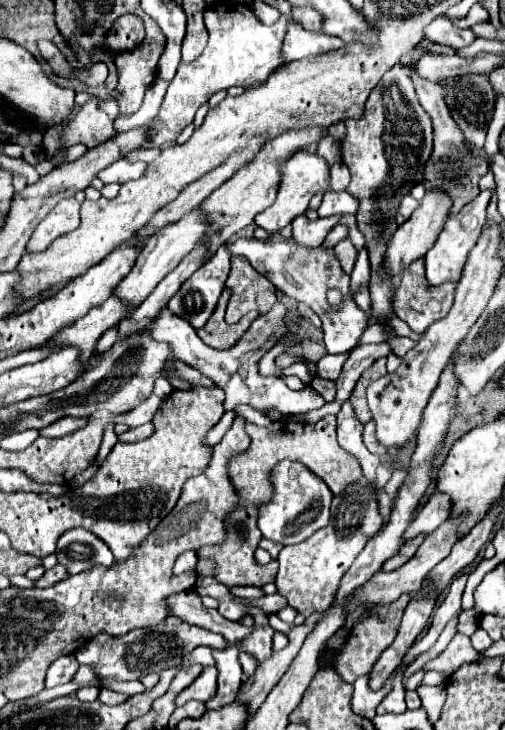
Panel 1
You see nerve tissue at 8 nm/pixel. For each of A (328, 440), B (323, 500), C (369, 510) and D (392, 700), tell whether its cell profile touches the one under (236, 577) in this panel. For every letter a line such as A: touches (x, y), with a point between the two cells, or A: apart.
A: touches (247, 506)
B: touches (256, 521)
C: touches (277, 571)
D: apart

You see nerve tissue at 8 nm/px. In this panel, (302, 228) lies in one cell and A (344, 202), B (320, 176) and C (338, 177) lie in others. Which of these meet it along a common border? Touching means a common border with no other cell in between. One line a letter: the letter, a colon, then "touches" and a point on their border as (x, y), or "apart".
A: touches (330, 216)
B: touches (297, 215)
C: apart

